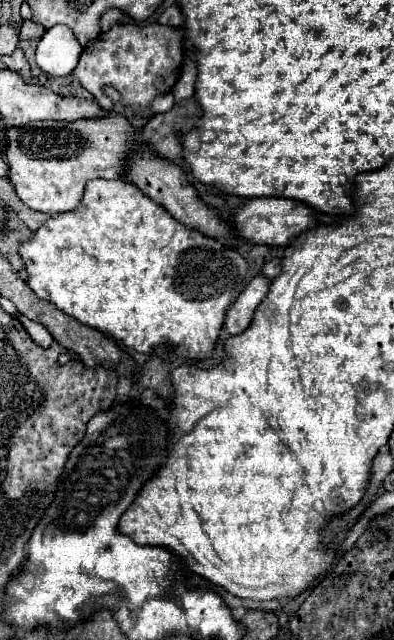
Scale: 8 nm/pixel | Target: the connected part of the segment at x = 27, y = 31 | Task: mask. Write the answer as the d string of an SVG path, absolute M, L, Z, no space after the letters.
M24 21L22 29L20 29L20 39L32 41L32 39L40 39L44 35L44 27L42 25L34 25L34 21Z

